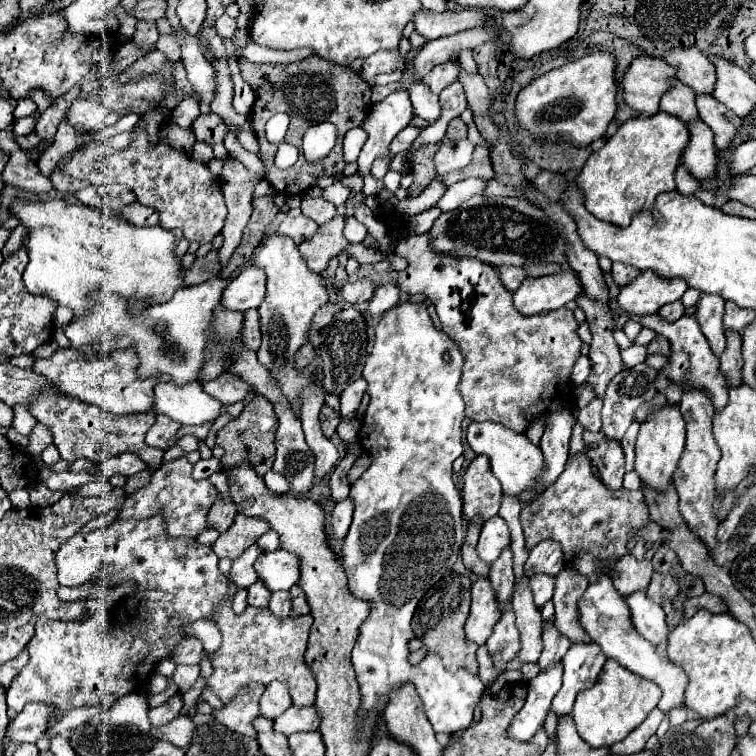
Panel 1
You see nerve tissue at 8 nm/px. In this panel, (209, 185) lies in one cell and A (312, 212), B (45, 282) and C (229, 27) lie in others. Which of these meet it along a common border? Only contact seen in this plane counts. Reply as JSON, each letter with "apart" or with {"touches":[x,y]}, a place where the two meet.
{"A":"apart","B":{"touches":[164,227]},"C":"apart"}

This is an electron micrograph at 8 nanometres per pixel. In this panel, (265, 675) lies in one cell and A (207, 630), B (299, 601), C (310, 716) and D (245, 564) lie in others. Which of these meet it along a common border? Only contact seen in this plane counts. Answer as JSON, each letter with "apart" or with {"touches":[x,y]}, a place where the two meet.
{"A":{"touches":[219,633]},"B":{"touches":[299,615]},"C":{"touches":[303,706]},"D":{"touches":[234,583]}}

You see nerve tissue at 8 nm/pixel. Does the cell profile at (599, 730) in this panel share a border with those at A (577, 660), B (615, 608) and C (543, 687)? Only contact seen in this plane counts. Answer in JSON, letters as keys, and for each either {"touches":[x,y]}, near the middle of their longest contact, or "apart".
{"A":{"touches":[588,688]},"B":{"touches":[640,676]},"C":"apart"}

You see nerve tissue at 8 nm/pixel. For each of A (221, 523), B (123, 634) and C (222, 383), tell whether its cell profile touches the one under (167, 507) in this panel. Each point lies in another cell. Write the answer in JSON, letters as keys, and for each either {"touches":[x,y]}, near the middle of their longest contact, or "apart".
{"A":{"touches":[209,510]},"B":{"touches":[163,523]},"C":"apart"}

